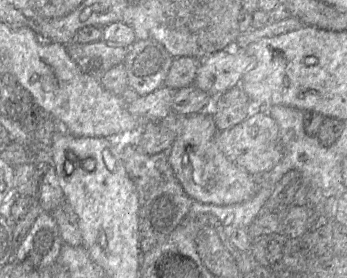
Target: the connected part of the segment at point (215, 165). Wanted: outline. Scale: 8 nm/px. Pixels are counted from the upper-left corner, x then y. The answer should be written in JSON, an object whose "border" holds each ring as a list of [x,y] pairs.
{"border":[[[208,112],[179,117],[179,131],[168,150],[168,161],[185,193],[194,201],[219,206],[241,203],[258,191],[256,179],[231,162],[215,144],[218,130]]]}

